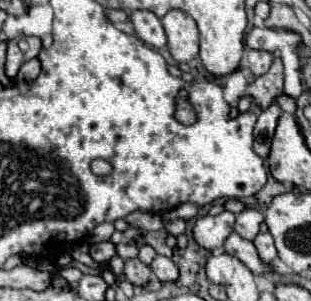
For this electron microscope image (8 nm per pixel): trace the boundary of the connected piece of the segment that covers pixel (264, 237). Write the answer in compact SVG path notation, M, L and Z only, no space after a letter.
M269 232L267 234L257 234L253 244L257 246L257 252L259 252L263 262L271 262L277 256L277 250L275 250L275 244L273 244L273 238L271 238Z

